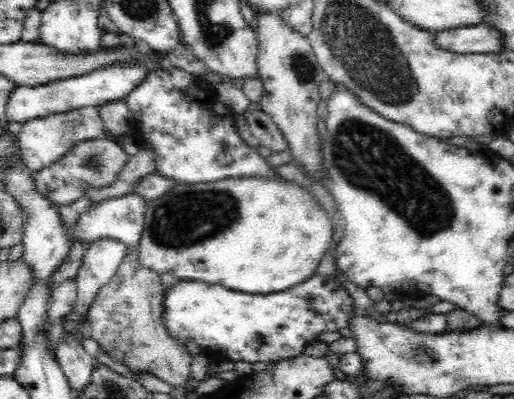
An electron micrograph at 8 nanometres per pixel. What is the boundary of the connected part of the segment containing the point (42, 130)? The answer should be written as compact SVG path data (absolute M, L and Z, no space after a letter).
M99 106L83 107L80 110L50 115L24 123L19 132L19 151L28 170L40 171L59 161L72 147L87 140L104 138L105 128L100 117Z

